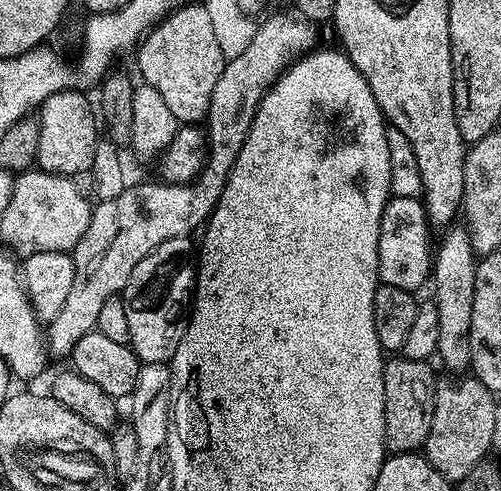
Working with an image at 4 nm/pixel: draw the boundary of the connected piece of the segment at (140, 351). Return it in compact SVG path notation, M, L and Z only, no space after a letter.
M183 237L164 241L144 261L132 269L128 285L120 296L128 317L128 346L142 363L170 363L186 332L186 321L194 298L194 284L198 278L196 243Z

